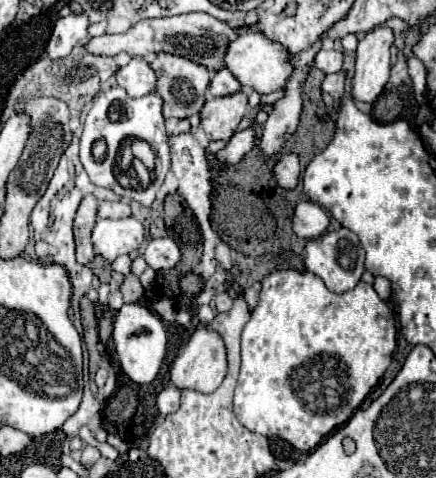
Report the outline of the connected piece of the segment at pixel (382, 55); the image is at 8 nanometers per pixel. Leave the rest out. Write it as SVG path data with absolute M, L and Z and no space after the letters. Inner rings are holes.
M378 25L364 33L356 49L356 73L354 73L354 97L358 101L374 103L382 93L390 77L390 45L394 43L394 31L386 25Z

